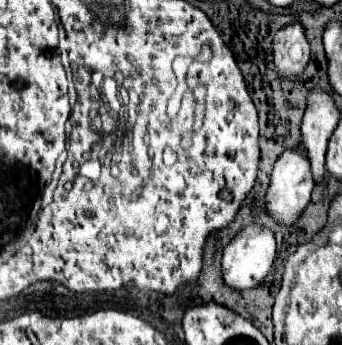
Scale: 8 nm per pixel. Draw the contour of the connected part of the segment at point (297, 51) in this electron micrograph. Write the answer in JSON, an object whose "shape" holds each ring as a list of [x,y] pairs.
{"shape":[[[295,21],[281,27],[273,37],[273,57],[279,71],[279,77],[297,81],[303,69],[307,67],[311,55],[311,45],[307,41],[305,27]]]}

